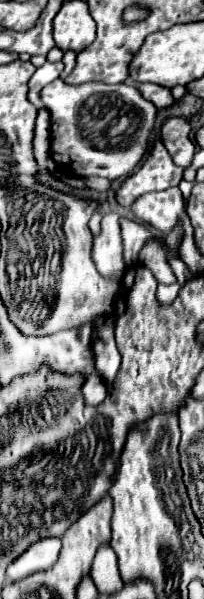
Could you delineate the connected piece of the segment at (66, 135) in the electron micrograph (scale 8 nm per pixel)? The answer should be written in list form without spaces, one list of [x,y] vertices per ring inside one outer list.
[[[56,79],[42,89],[42,101],[46,109],[52,111],[52,159],[78,177],[128,177],[150,147],[156,107],[146,101],[132,83],[108,85],[102,81],[88,81],[68,85],[62,79]]]

